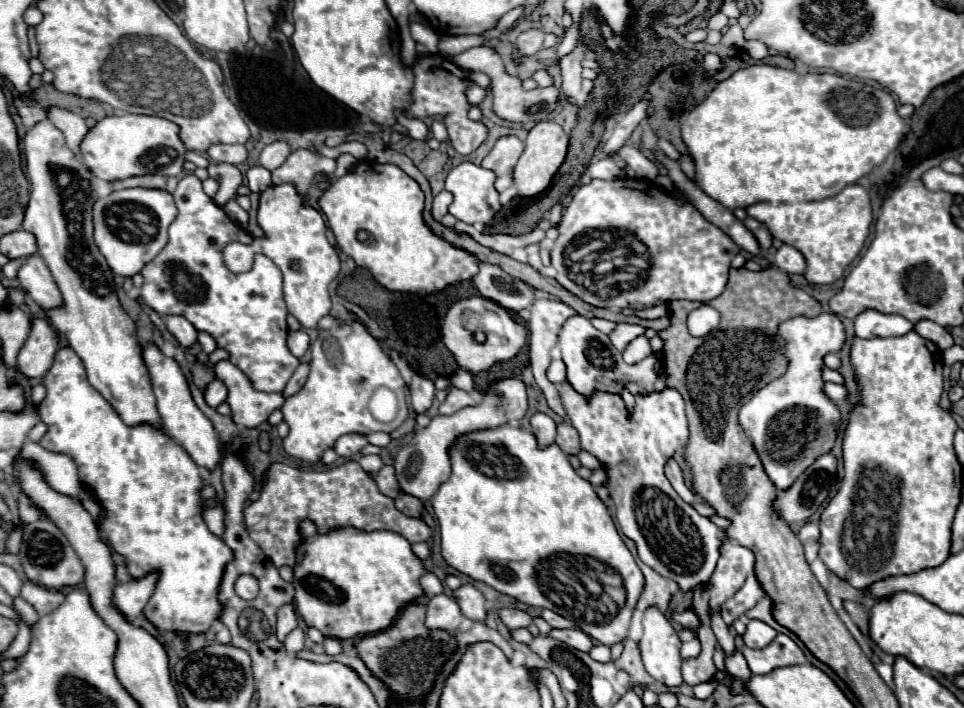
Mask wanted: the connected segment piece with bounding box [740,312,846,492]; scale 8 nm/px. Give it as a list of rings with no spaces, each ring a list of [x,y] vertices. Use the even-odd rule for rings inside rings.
[[[820,314],[816,318],[792,318],[780,326],[780,334],[786,342],[788,350],[788,370],[780,378],[772,380],[766,384],[762,390],[758,390],[742,408],[740,408],[740,424],[750,436],[756,452],[768,462],[768,478],[772,484],[784,492],[788,490],[796,478],[822,454],[830,452],[836,436],[838,436],[838,426],[840,426],[840,408],[826,396],[824,392],[824,380],[822,380],[822,370],[824,370],[824,356],[826,354],[838,354],[846,342],[846,332],[844,324],[838,320],[836,314]]]

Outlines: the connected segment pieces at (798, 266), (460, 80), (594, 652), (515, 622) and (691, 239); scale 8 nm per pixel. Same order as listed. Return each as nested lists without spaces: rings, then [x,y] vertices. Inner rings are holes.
[[[782,244],[782,248],[778,248],[778,252],[774,256],[774,264],[788,274],[792,274],[792,272],[802,274],[806,270],[806,256],[800,250],[796,250],[794,246]]]
[[[432,56],[420,58],[412,68],[414,68],[414,86],[410,90],[412,102],[408,104],[408,112],[414,118],[428,118],[428,110],[434,110],[434,116],[436,114],[444,116],[442,120],[448,128],[452,146],[460,154],[472,154],[488,138],[488,128],[482,122],[474,122],[468,118],[468,110],[472,108],[472,104],[466,98],[466,90],[468,86],[474,84],[470,76],[460,68],[448,70],[444,66],[432,66]]]
[[[594,644],[590,650],[590,656],[598,662],[610,662],[610,648],[604,644]]]
[[[504,608],[500,612],[500,618],[502,622],[510,628],[510,630],[516,630],[516,628],[526,628],[530,622],[532,622],[532,616],[524,610],[516,610],[516,608]]]
[[[634,178],[592,180],[590,184],[576,188],[572,202],[562,214],[558,224],[560,236],[552,248],[552,264],[558,270],[556,280],[566,290],[592,306],[616,310],[624,306],[634,310],[650,308],[676,298],[708,302],[724,290],[730,260],[740,252],[740,248],[720,228],[710,224],[690,202],[678,204],[674,196],[658,186],[652,186],[656,196],[648,190],[650,188],[642,188]],[[590,230],[612,230],[616,234],[628,232],[628,240],[632,240],[632,244],[636,242],[636,248],[632,248],[630,254],[632,262],[622,270],[610,266],[608,272],[600,268],[602,264],[594,264],[592,268],[598,268],[596,274],[570,268],[564,258],[566,246]]]

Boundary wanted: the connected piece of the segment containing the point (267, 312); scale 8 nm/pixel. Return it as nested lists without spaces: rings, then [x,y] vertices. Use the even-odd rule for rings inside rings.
[[[194,174],[184,176],[180,180],[178,188],[174,190],[174,198],[176,198],[176,206],[178,206],[178,216],[168,230],[170,240],[164,246],[164,250],[142,268],[142,276],[144,276],[142,300],[162,316],[168,316],[168,314],[186,316],[198,330],[214,336],[216,344],[230,352],[230,362],[236,364],[250,378],[250,382],[256,390],[282,392],[284,386],[288,384],[290,376],[296,372],[300,360],[286,346],[288,308],[284,302],[282,274],[280,274],[278,266],[268,256],[256,254],[256,260],[254,260],[254,266],[250,272],[234,274],[226,268],[226,264],[222,260],[222,248],[232,240],[248,244],[254,238],[240,224],[236,224],[222,210],[222,206],[218,206],[202,190],[202,180],[198,176],[194,176]]]

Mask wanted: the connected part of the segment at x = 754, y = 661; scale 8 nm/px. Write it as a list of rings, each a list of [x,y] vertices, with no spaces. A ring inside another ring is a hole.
[[[778,634],[772,644],[760,650],[742,648],[744,656],[748,658],[748,666],[752,674],[770,674],[776,668],[806,664],[806,648],[794,640],[790,634]]]

